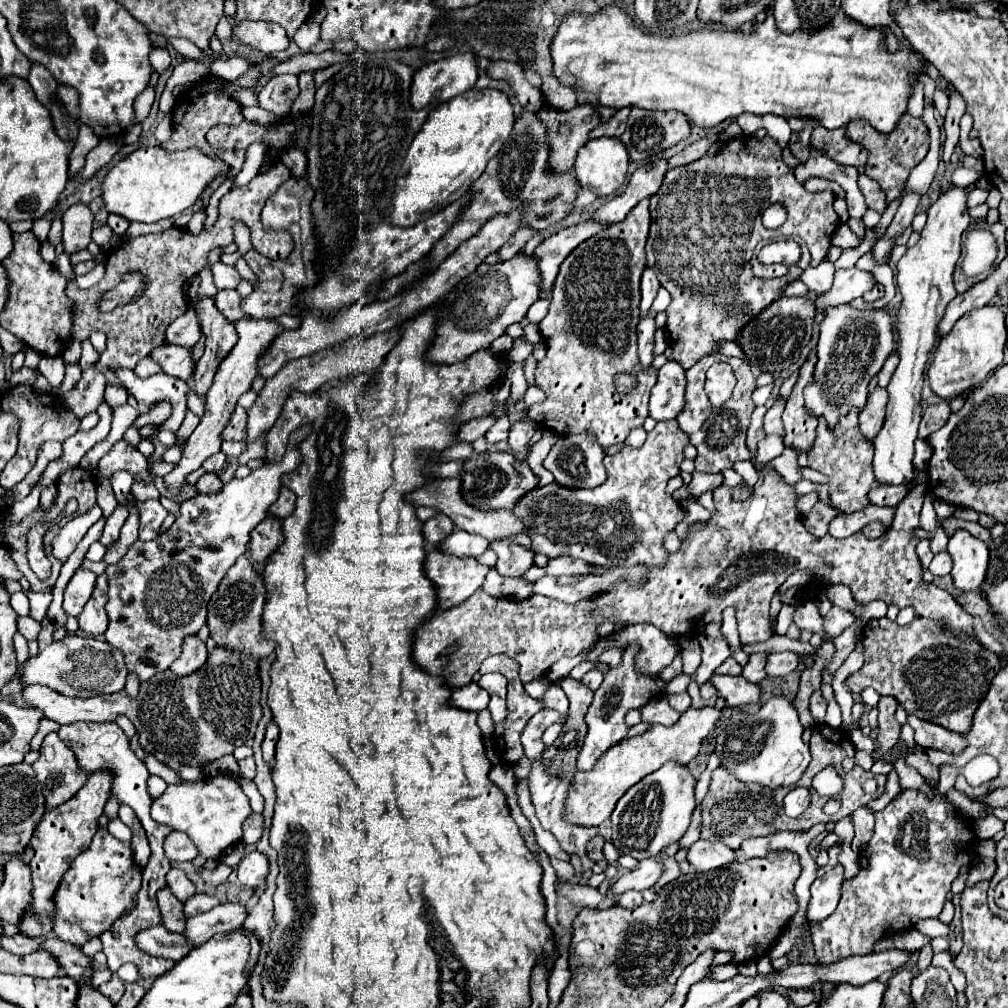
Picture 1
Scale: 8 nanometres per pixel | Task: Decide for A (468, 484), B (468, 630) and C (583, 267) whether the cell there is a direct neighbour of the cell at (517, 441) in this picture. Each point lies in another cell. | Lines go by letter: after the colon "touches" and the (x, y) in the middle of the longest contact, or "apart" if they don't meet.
A: touches (516, 459)
B: apart
C: touches (534, 421)

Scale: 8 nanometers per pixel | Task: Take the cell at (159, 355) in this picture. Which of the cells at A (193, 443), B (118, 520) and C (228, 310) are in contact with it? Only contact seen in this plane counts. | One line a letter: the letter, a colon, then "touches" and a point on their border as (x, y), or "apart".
A: apart
B: apart
C: apart

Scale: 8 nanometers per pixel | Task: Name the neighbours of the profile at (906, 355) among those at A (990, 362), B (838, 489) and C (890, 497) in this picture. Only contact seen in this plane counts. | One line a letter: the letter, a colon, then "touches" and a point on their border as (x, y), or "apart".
A: touches (930, 356)
B: touches (871, 465)
C: touches (894, 484)

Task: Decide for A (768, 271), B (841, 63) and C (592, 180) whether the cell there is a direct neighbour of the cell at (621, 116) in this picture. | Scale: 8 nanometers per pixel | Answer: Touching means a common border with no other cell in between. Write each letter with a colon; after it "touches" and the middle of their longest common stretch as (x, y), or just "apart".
A: apart
B: touches (623, 108)
C: touches (605, 136)

